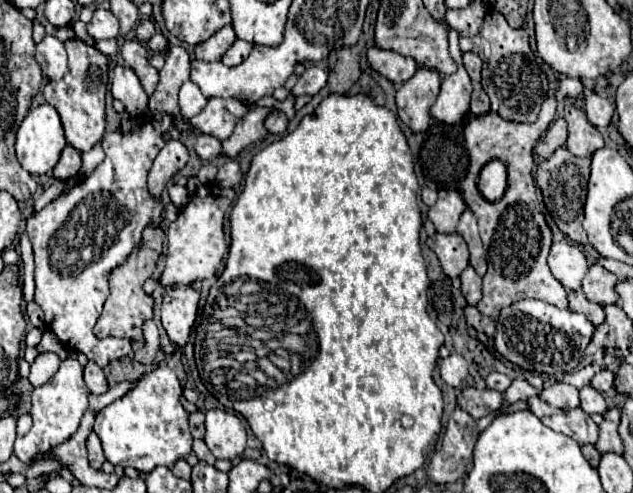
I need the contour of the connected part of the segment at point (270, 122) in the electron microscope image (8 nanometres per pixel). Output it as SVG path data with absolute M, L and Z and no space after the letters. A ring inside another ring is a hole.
M274 109L274 111L268 115L268 119L264 121L264 125L266 125L266 129L268 129L270 133L284 133L286 127L288 127L288 117L286 117L282 111Z

